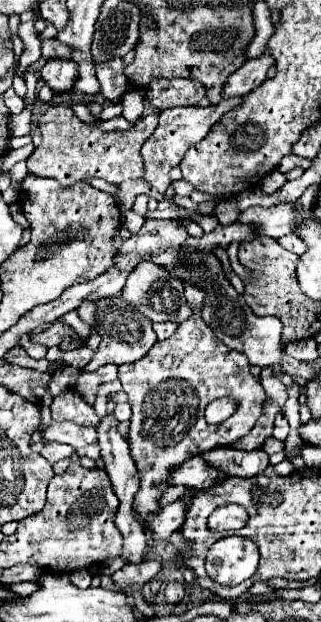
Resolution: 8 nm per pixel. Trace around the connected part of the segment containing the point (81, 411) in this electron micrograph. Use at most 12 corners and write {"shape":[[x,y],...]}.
{"shape":[[74,390],[52,402],[54,420],[72,420],[80,426],[98,426],[90,404]]}

